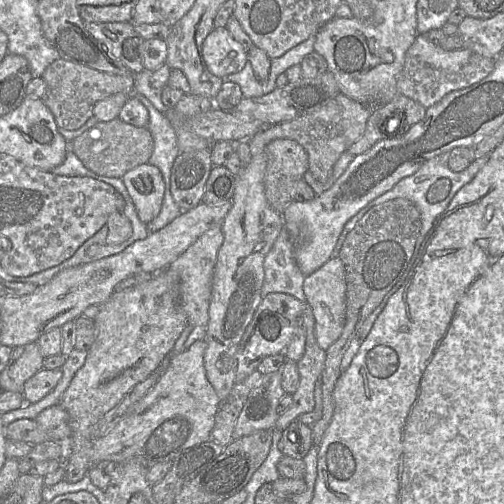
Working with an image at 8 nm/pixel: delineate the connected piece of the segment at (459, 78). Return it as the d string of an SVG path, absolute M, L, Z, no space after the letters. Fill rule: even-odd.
M418 34L406 52L404 68L397 81L398 91L429 108L450 92L467 88L486 78L494 70L495 61L466 48L445 51L425 35Z

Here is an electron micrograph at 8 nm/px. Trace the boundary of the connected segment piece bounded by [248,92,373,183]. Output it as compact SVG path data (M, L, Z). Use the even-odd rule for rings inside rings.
M340 92L311 113L290 121L265 126L248 140L248 144L254 156L265 150L266 146L275 139L288 138L297 141L308 154L308 170L317 181L325 183L330 178L339 157L364 134L372 110L373 108Z

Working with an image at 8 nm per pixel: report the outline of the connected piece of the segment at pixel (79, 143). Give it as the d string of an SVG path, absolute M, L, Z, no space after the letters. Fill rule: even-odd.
M119 117L98 121L70 142L71 151L92 172L106 177L122 178L129 170L148 162L154 141L148 127L136 127Z

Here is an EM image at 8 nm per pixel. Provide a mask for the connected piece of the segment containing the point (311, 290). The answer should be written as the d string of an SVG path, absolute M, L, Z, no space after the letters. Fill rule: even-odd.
M340 257L329 259L319 269L306 276L303 285L306 303L315 317L315 336L318 345L326 351L341 335L346 318L346 270Z

